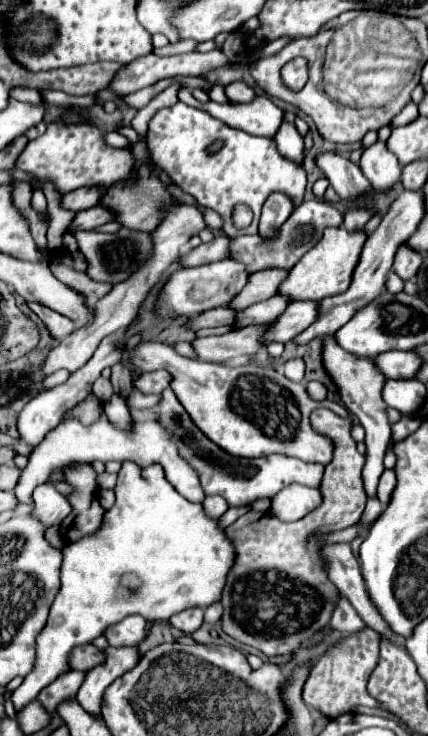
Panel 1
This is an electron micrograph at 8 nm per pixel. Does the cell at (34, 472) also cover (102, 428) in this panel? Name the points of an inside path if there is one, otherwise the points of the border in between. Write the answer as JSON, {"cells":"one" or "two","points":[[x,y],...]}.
{"cells":"one","points":[[68,441]]}

